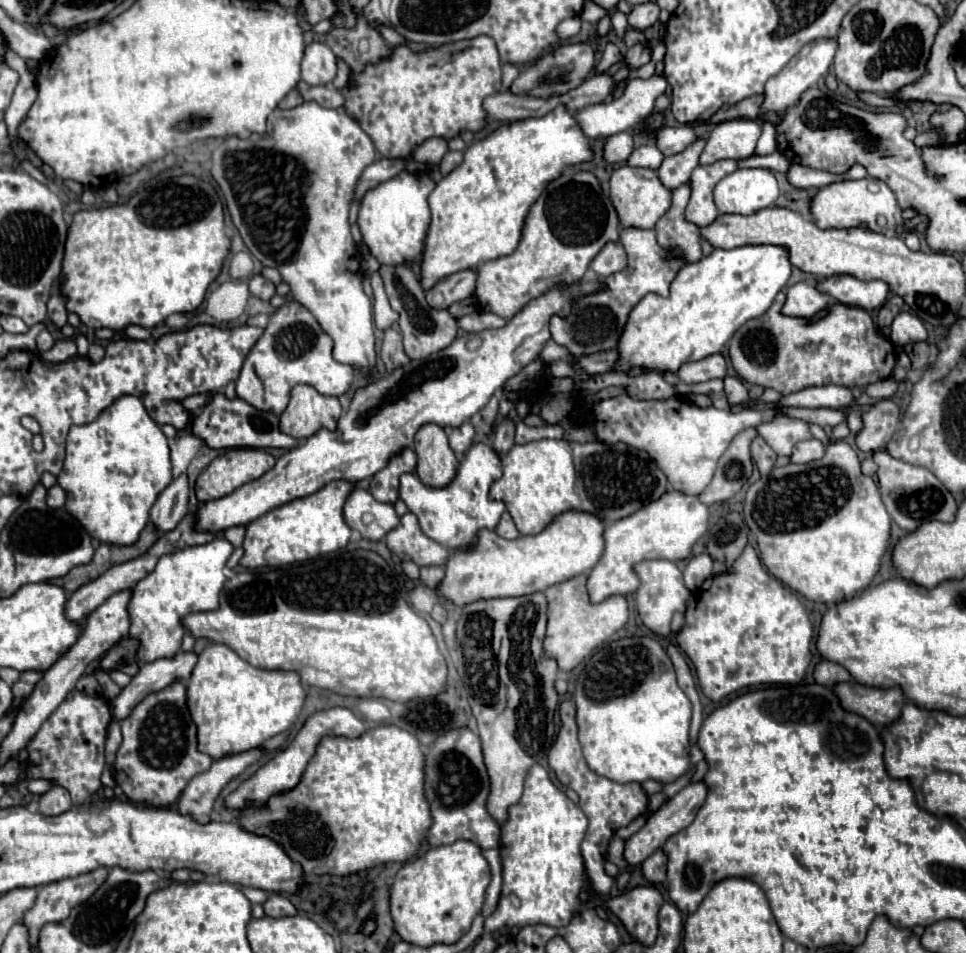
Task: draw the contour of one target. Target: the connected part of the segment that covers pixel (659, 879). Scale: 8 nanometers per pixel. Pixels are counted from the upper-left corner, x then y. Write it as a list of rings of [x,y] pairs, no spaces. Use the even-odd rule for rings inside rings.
[[[656,850],[644,864],[642,864],[642,872],[644,878],[652,884],[652,886],[660,886],[666,880],[666,856],[662,854],[662,850]]]

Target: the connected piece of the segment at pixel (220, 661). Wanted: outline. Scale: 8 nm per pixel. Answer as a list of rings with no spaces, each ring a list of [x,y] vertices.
[[[208,644],[188,678],[186,698],[196,722],[198,750],[212,760],[248,752],[264,740],[288,730],[304,704],[304,688],[296,672],[268,672],[244,662],[226,644]]]

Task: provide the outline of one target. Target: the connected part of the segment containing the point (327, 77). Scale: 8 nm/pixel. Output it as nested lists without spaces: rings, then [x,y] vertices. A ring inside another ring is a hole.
[[[322,42],[308,44],[302,58],[302,80],[310,86],[324,86],[330,84],[334,78],[336,78],[334,52]]]

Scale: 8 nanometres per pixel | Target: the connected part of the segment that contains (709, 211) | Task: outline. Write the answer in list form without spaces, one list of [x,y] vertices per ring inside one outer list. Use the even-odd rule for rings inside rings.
[[[720,160],[710,166],[698,166],[692,172],[692,196],[686,208],[686,220],[698,228],[710,226],[718,218],[718,210],[712,200],[714,186],[728,174],[736,170],[736,160]]]

